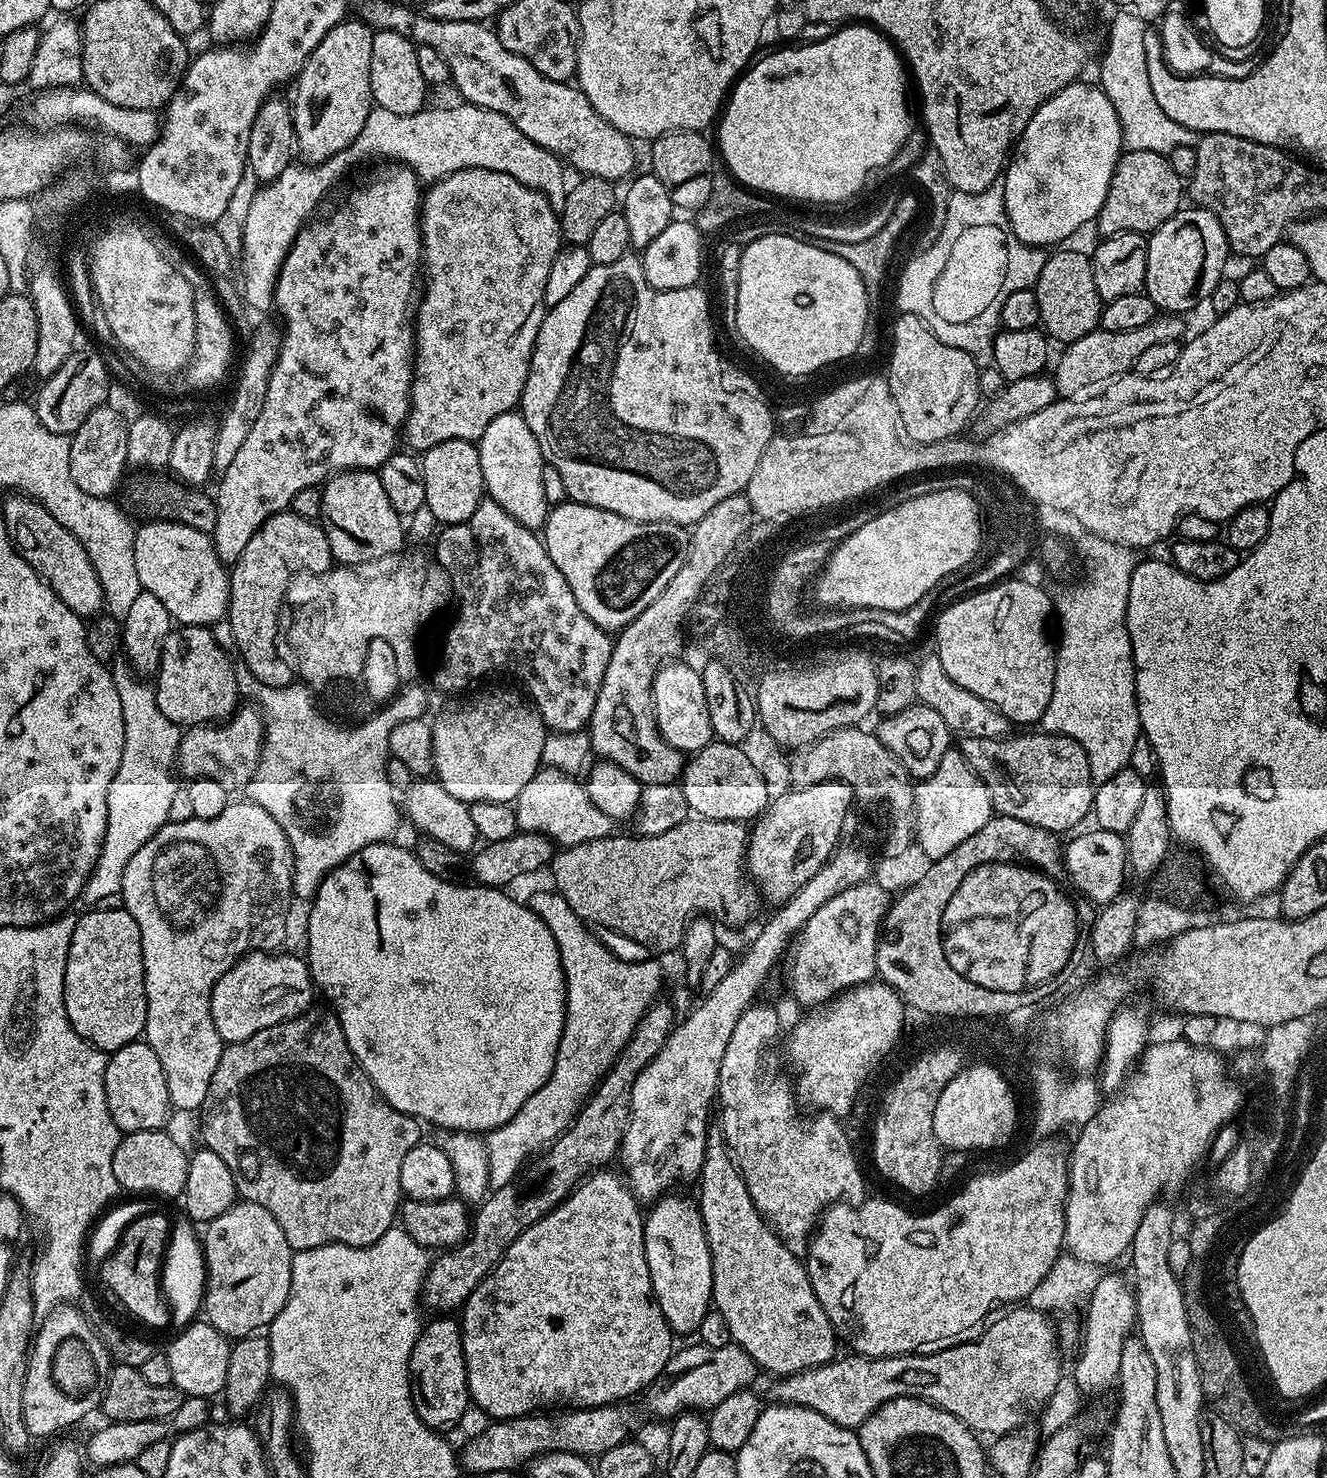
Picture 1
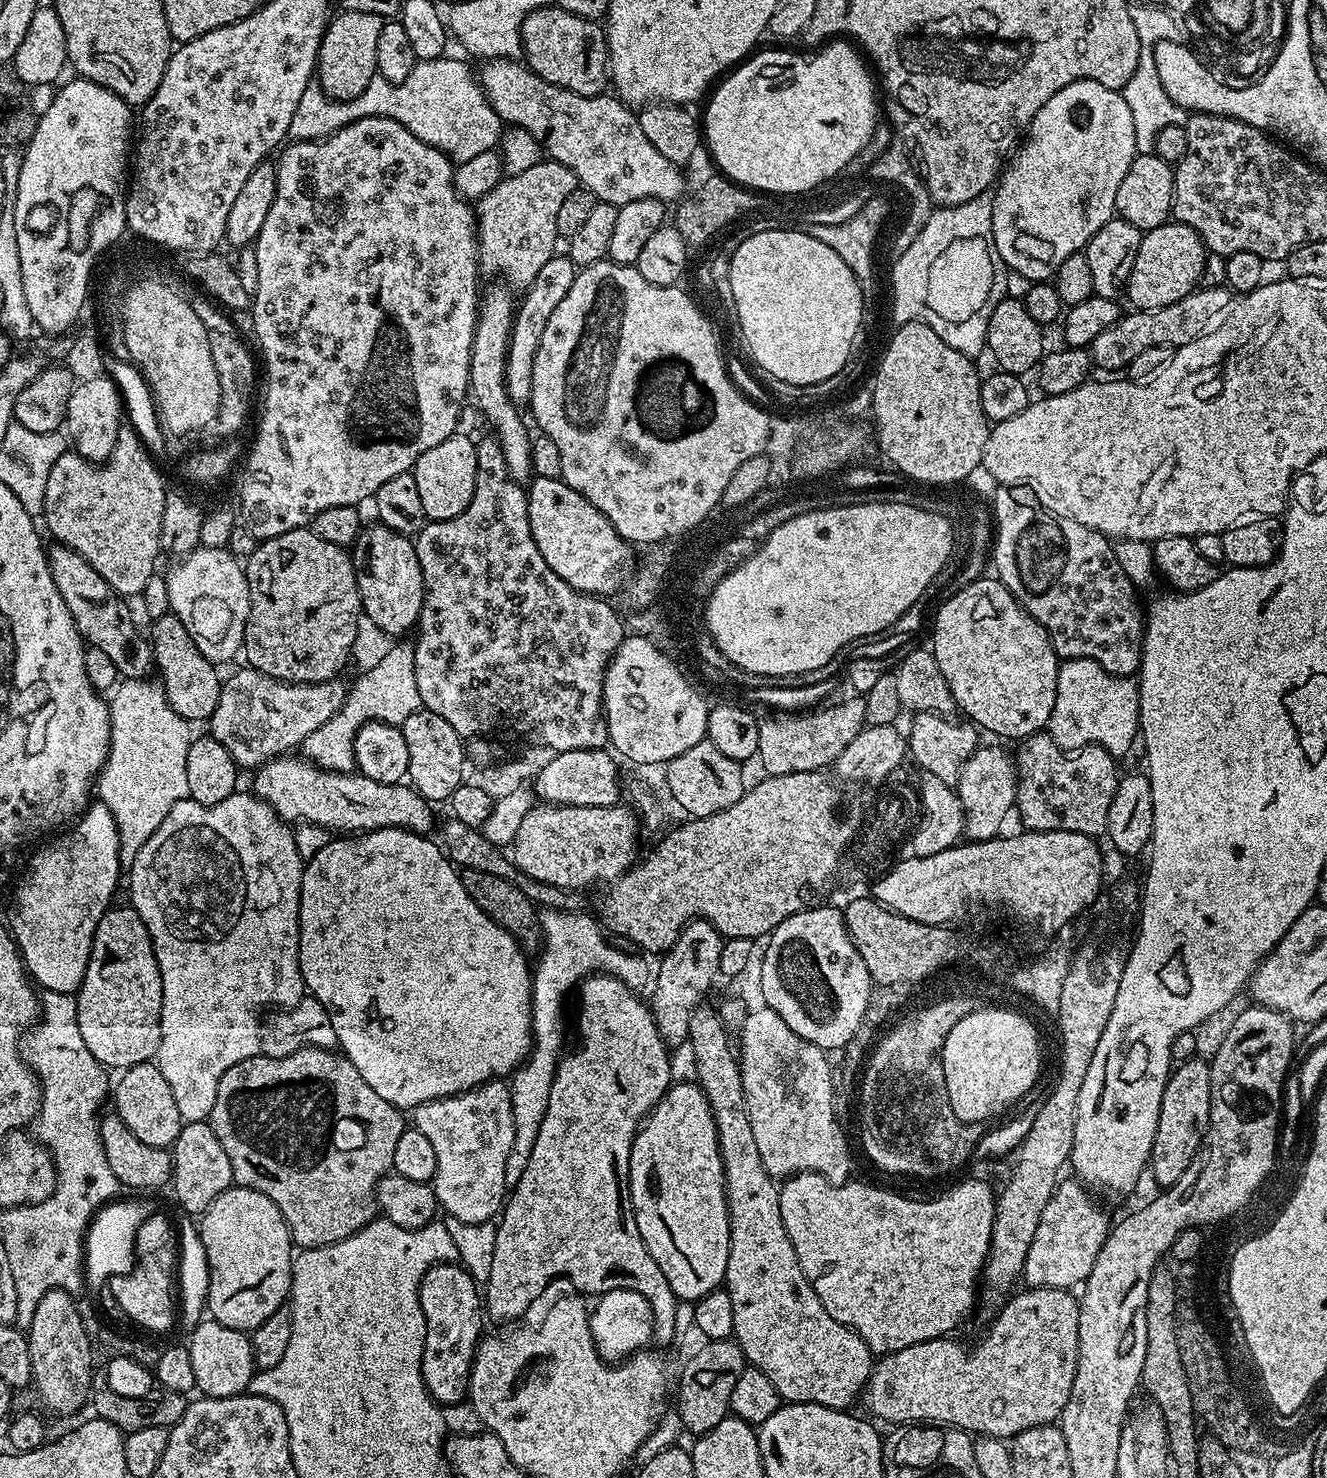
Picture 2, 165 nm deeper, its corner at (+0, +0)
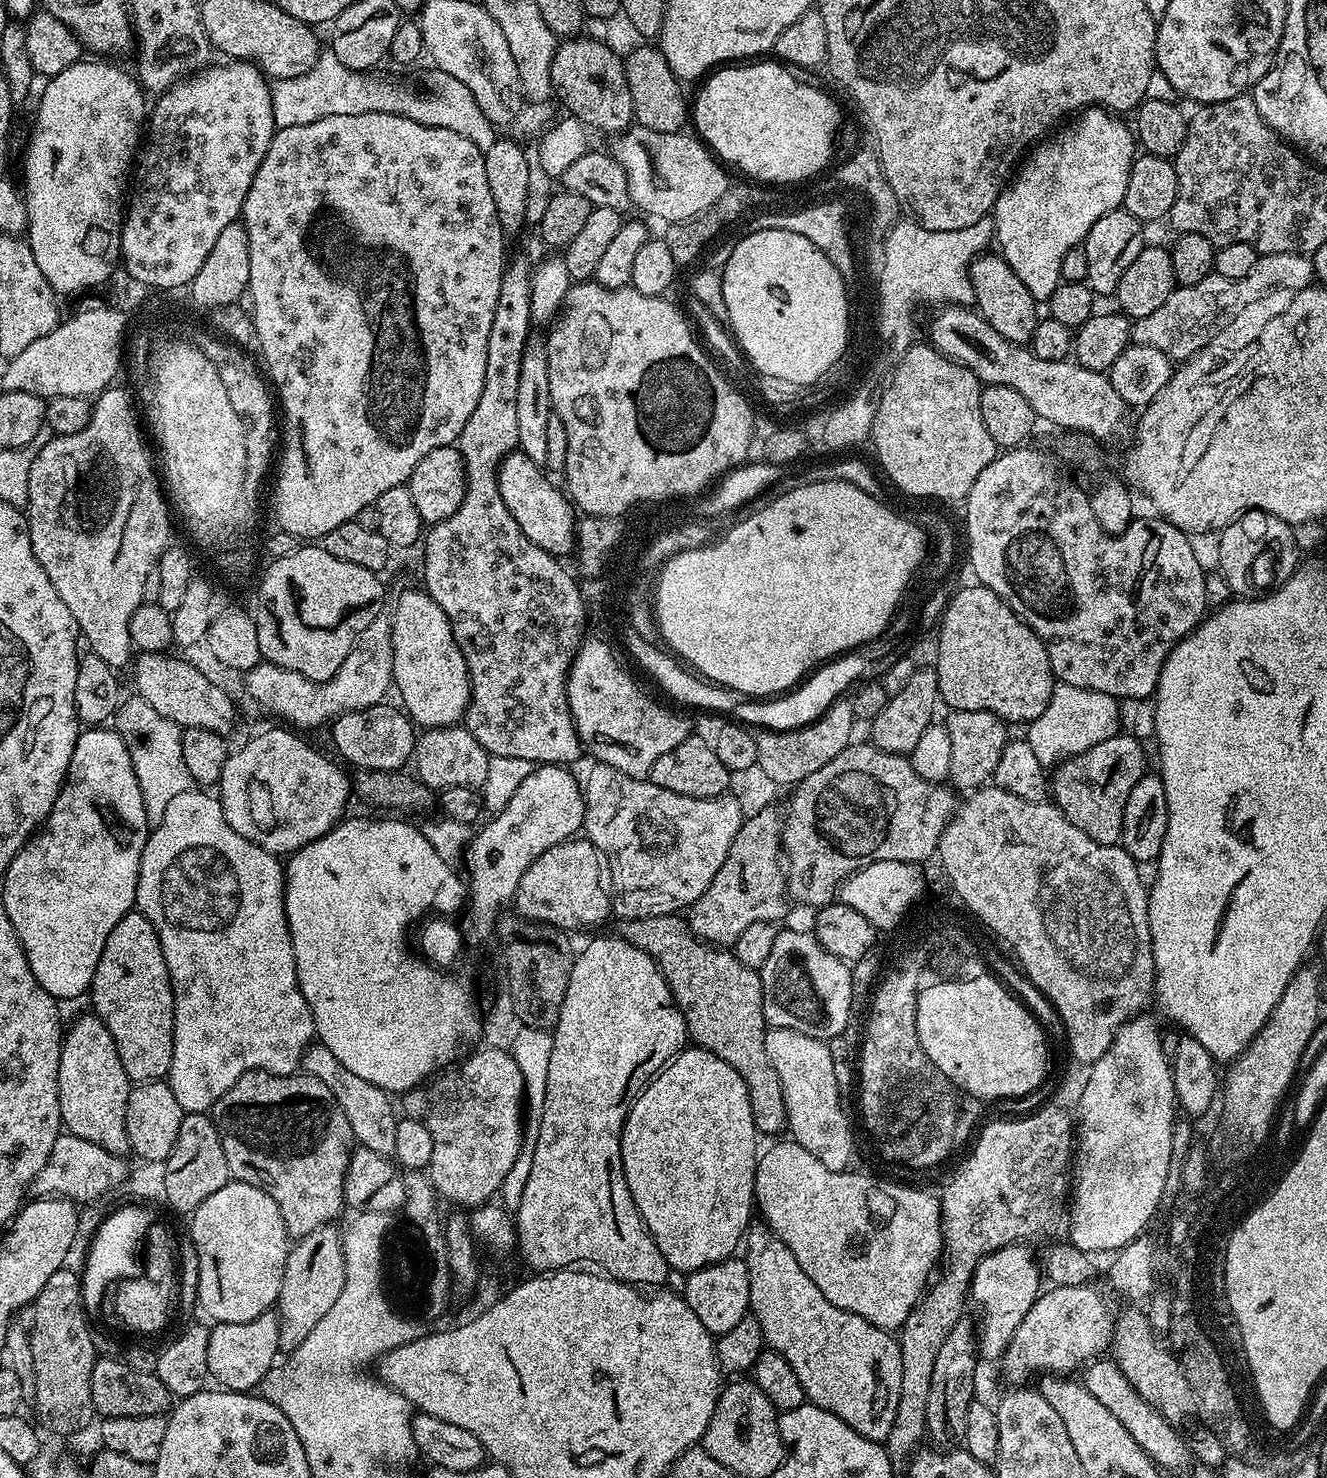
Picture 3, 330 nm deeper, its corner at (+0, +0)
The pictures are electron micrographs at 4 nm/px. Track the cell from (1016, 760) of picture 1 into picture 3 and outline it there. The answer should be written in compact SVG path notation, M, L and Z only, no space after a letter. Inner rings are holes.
M1118 734L1114 738L1106 738L1106 742L1098 742L1098 746L1090 746L1082 754L1065 759L1063 763L1055 769L1056 773L1050 776L1050 796L1056 807L1062 810L1062 814L1082 834L1094 838L1094 842L1099 844L1120 844L1120 835L1122 834L1122 814L1126 814L1126 798L1130 798L1130 790L1138 786L1138 782L1146 774L1144 768L1148 760L1144 757L1144 748L1132 736Z

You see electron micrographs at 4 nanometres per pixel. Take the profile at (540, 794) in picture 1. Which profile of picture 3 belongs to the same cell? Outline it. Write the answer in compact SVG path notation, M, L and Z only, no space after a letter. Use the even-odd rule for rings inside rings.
M573 838L563 840L558 846L550 846L550 850L546 850L546 854L542 854L538 858L534 858L534 862L530 862L530 866L526 870L526 874L522 874L522 882L518 882L518 890L514 897L514 908L519 915L525 920L532 920L535 924L549 924L551 928L559 928L561 930L573 930L572 928L592 928L595 924L603 922L607 916L610 916L610 896L607 891L600 889L600 864L602 865L601 853L587 838Z

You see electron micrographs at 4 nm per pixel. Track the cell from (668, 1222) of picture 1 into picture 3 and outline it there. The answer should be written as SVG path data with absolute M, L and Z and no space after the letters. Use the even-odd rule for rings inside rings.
M695 1046L685 1047L684 1051L673 1056L655 1076L649 1080L644 1091L637 1096L632 1109L628 1112L628 1117L624 1123L624 1133L620 1139L622 1146L622 1162L624 1163L624 1173L630 1194L638 1206L640 1216L644 1220L644 1225L648 1227L648 1233L654 1238L658 1250L666 1258L669 1269L673 1273L681 1272L687 1274L697 1272L699 1268L710 1266L714 1262L722 1262L733 1255L736 1247L741 1247L746 1233L753 1223L754 1216L754 1191L756 1189L756 1161L758 1159L758 1148L756 1152L756 1139L758 1133L754 1126L754 1114L750 1106L750 1094L746 1090L746 1082L742 1082L742 1074L734 1070L722 1058L710 1054L704 1048Z

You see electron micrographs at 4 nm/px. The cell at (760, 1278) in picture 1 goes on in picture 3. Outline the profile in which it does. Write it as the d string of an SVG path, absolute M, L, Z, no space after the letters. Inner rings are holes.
M766 1226L756 1227L749 1227L746 1233L746 1263L750 1274L748 1306L758 1326L762 1326L765 1345L790 1362L790 1370L794 1370L798 1382L802 1382L807 1403L816 1404L822 1410L842 1418L846 1426L867 1440L887 1441L901 1390L902 1354L899 1339L889 1329L874 1326L866 1322L866 1318L834 1306L834 1302L830 1302L830 1298L826 1298L826 1294L822 1294L810 1278L806 1278L806 1270L798 1266L798 1258L790 1254L788 1247Z

